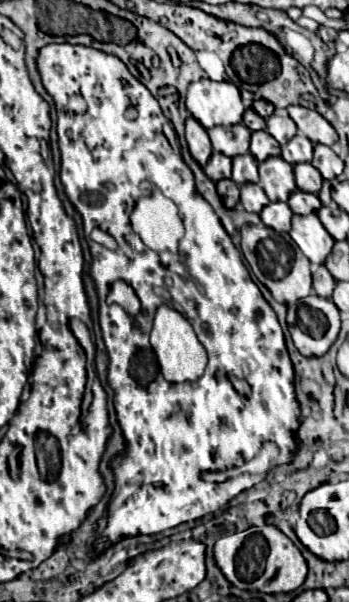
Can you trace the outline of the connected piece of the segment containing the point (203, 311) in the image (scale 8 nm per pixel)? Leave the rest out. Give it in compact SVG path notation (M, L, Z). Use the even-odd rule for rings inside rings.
M43 46L37 56L37 70L41 74L45 90L53 96L55 108L59 110L57 134L61 148L61 182L69 200L81 214L85 236L89 236L94 228L101 228L111 234L119 244L117 250L109 250L95 242L89 244L93 254L91 276L99 292L99 322L109 352L109 384L113 384L113 388L117 386L115 410L127 440L127 454L115 458L111 464L117 488L113 500L107 506L105 518L99 520L101 536L95 542L95 550L101 552L125 536L157 534L183 522L199 520L205 514L211 514L225 506L231 498L251 486L235 482L215 482L211 480L211 474L225 472L251 460L265 440L271 440L279 446L279 464L291 462L297 450L295 432L299 428L299 404L293 386L293 364L285 348L281 324L257 284L251 280L241 260L241 254L221 226L221 220L217 218L209 202L201 194L197 194L191 168L183 162L181 156L175 156L175 152L171 150L161 130L167 118L163 116L159 102L153 98L153 94L127 70L127 66L117 56L105 54L89 46ZM71 94L81 94L87 100L87 114L69 114L65 110L65 98L69 98ZM143 182L153 184L167 198L171 198L177 204L181 220L185 224L185 236L179 242L179 253L165 252L164 260L159 253L147 248L129 226L129 214L135 202L143 194L147 194L143 190ZM167 276L173 280L171 287L165 285L164 279ZM115 280L127 282L137 292L141 300L141 312L137 316L129 316L125 312L115 314L111 306L105 304L109 288ZM162 304L181 311L187 317L206 349L207 368L203 376L191 384L167 384L167 380L159 372L159 364L155 362L149 344L149 332L152 329L155 308ZM203 324L209 326L210 335L203 330ZM229 374L245 378L249 382L253 390L251 398L239 396L239 392L229 382Z

